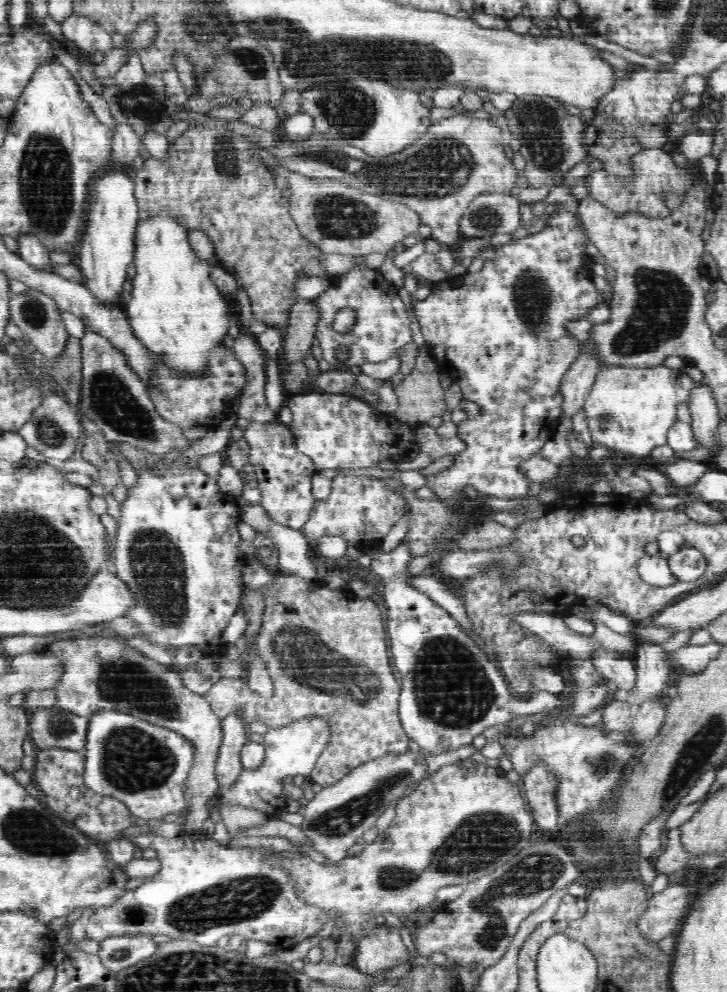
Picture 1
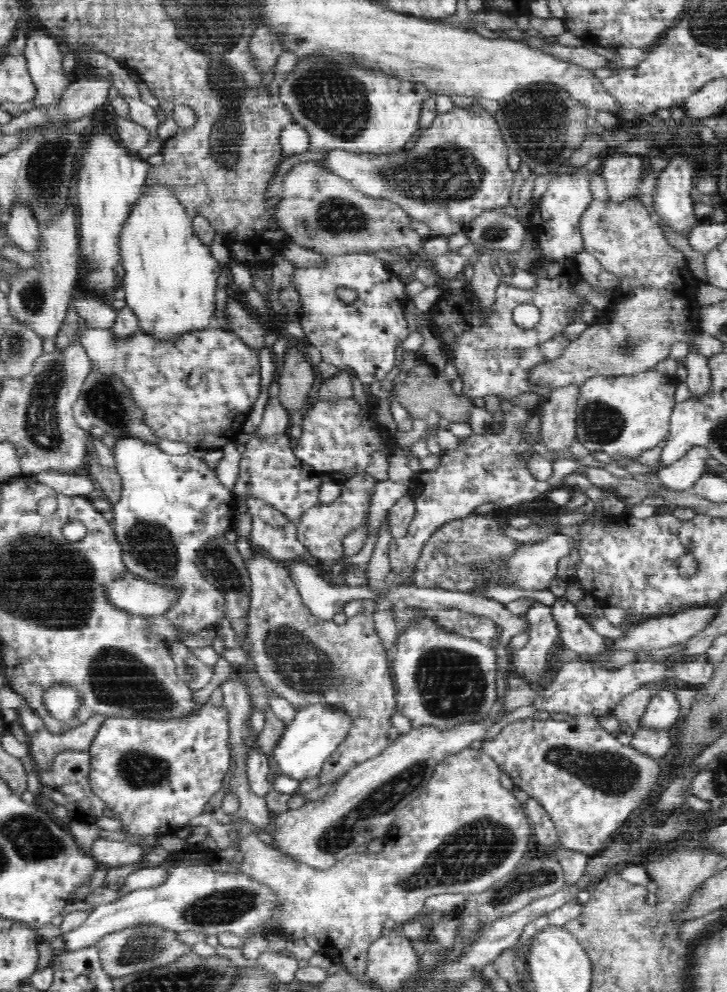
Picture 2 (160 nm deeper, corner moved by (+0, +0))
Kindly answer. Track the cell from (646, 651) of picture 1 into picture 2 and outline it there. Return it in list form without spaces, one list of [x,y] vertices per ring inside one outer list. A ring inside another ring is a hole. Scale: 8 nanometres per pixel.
[[[660,688],[650,698],[639,726],[669,732],[676,726],[679,716],[680,703],[678,703],[676,694],[668,689]]]

